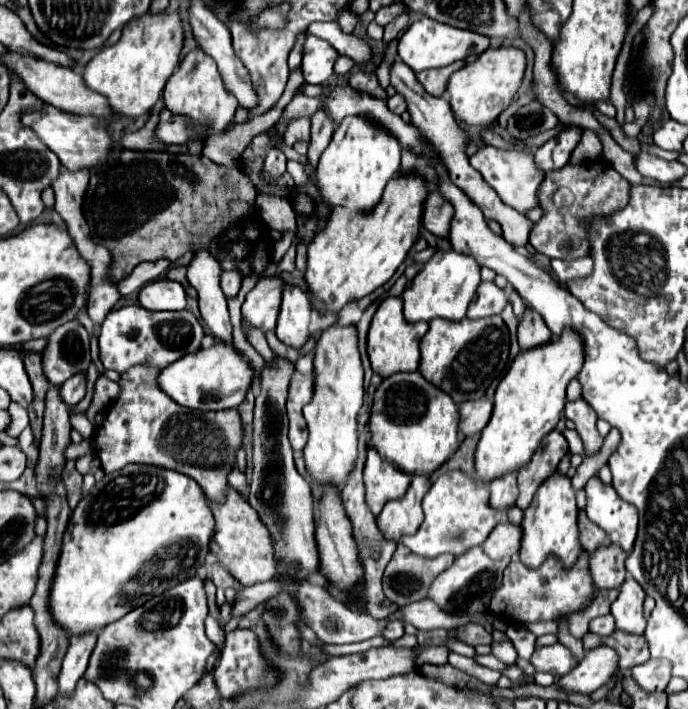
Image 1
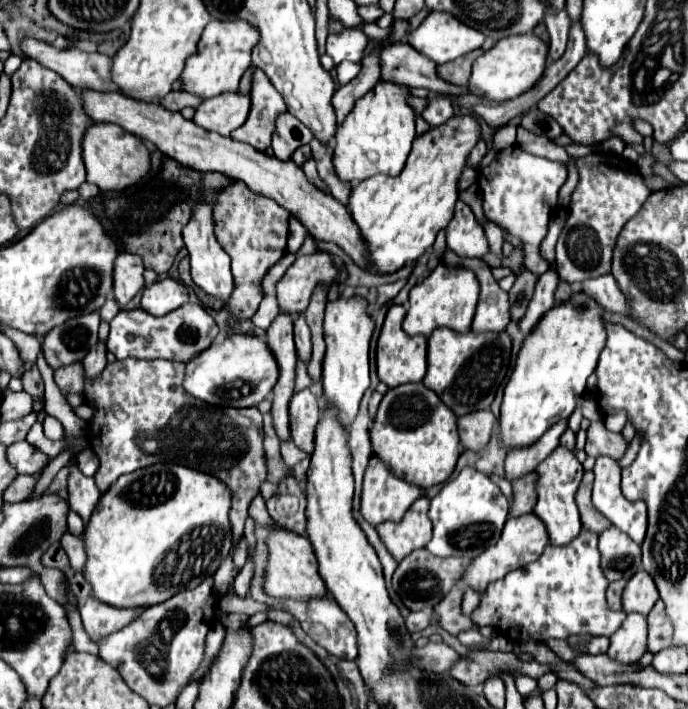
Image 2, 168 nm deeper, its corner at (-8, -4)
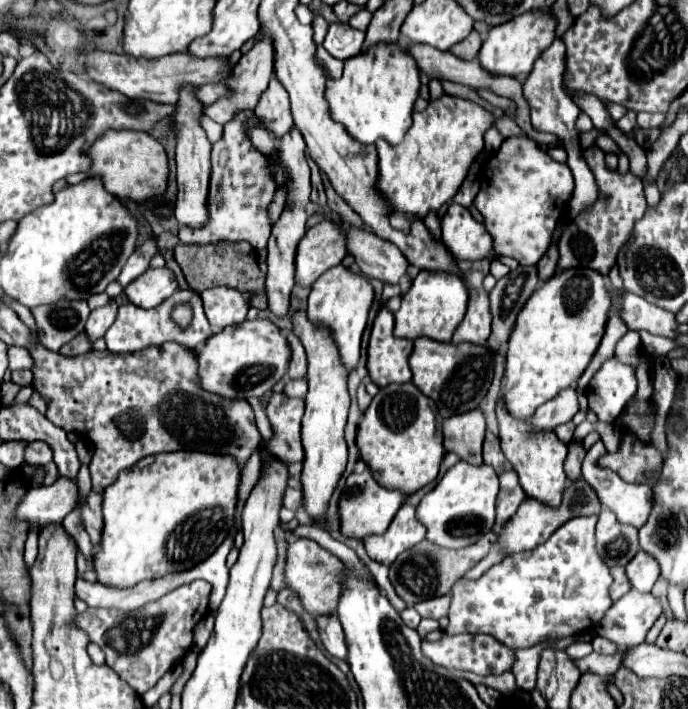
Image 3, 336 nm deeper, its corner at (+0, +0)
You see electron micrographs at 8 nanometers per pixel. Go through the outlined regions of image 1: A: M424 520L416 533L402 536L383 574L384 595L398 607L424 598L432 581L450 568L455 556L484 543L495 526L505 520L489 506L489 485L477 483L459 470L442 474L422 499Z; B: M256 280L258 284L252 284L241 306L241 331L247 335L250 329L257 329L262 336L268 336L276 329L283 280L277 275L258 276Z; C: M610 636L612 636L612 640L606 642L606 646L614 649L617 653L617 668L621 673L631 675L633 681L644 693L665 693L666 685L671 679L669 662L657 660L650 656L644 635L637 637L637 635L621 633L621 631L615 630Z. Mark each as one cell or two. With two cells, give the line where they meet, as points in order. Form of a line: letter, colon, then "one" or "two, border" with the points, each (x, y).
A: two, border (398, 544), (426, 557), (435, 557), (444, 552), (454, 556)
B: one
C: two, border (650, 656), (643, 663), (632, 668), (628, 673)

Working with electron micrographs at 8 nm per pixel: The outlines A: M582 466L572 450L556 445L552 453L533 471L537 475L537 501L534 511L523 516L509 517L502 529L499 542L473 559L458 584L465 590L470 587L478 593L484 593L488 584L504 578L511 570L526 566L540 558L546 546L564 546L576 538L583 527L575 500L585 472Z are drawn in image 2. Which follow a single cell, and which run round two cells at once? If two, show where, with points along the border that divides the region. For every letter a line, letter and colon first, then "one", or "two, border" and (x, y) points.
A: two, border (533, 513), (541, 519), (547, 529), (549, 544)

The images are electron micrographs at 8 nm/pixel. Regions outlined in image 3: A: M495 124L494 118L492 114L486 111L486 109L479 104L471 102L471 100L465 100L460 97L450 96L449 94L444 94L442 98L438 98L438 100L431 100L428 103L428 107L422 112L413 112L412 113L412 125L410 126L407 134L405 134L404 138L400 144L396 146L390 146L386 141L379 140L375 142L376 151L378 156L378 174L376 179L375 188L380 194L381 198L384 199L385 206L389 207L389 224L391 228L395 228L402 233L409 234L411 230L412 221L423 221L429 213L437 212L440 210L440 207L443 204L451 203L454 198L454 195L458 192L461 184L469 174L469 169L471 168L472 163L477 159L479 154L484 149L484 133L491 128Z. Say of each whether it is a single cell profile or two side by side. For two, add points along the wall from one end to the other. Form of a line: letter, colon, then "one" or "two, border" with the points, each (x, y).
A: one

